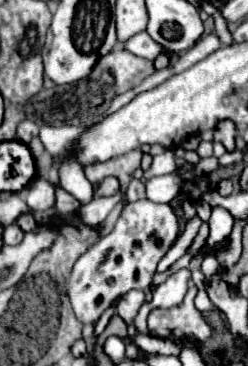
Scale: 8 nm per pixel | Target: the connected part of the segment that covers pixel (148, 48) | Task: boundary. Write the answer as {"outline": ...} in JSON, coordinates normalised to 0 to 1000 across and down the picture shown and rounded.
{"outline":[[[573,87],[573,93],[548,93],[540,104],[524,104],[524,115],[508,115],[500,131],[524,137],[532,148],[548,148],[548,153],[589,158],[589,164],[629,164],[629,153],[653,148],[653,142],[677,142],[685,153],[702,153],[702,142],[685,142],[661,126],[645,126],[637,115],[621,115],[597,98],[597,87]]]}

